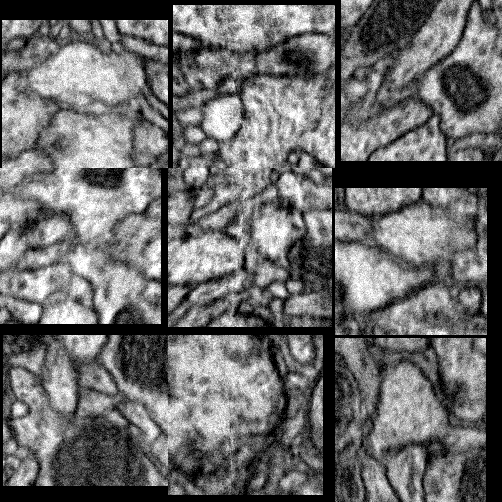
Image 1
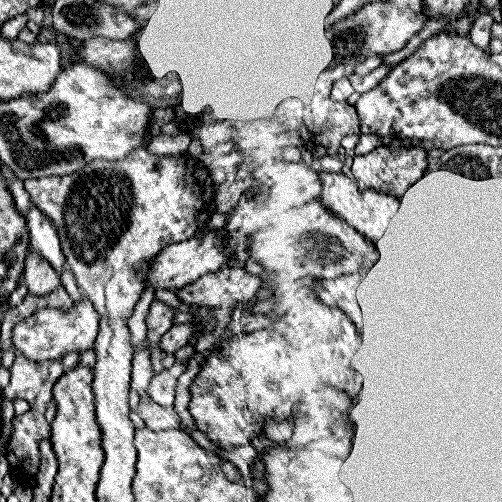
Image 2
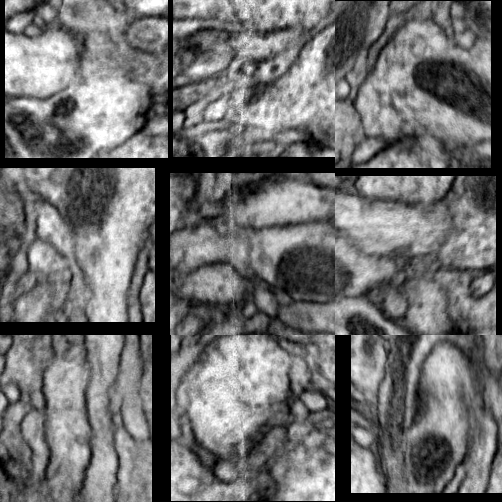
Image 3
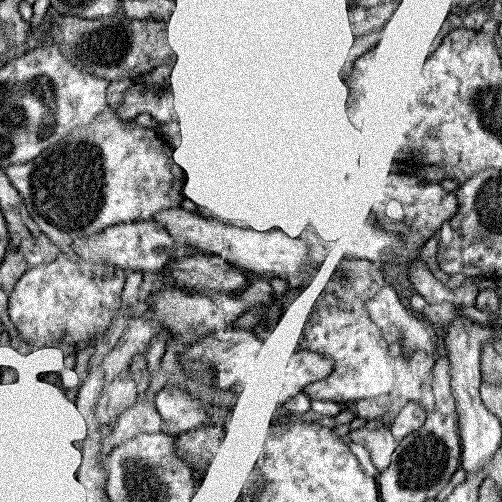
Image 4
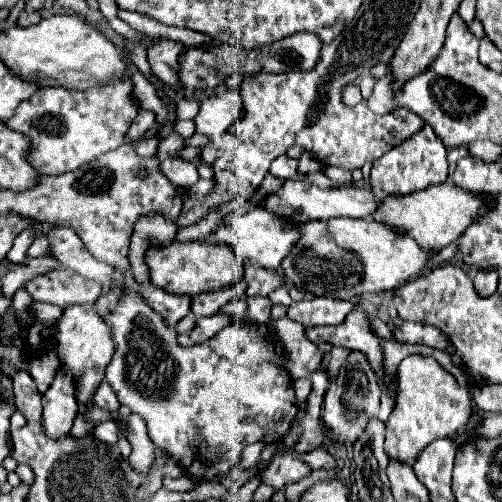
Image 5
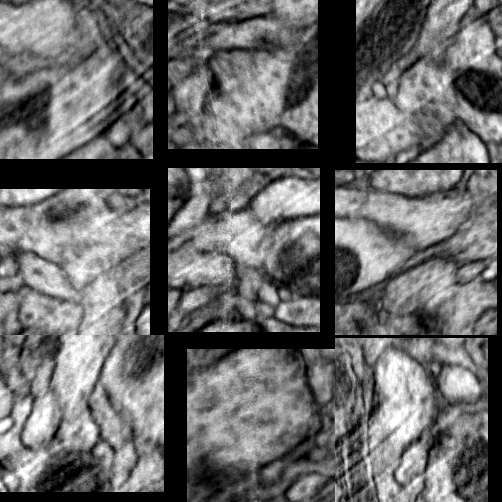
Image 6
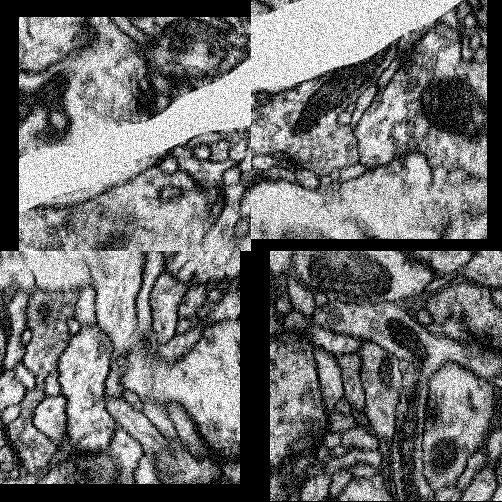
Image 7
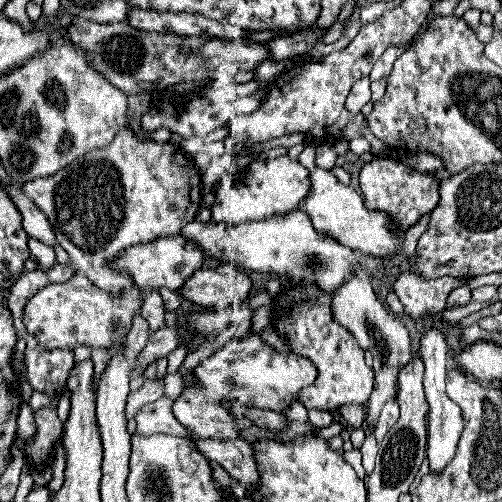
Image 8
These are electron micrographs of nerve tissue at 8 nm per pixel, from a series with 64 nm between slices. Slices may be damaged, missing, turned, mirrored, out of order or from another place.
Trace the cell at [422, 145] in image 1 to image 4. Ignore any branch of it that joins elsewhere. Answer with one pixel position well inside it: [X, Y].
[416, 210]

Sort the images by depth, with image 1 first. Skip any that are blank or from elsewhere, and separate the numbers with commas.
1, 5, 6, 7, 3, 2, 8, 4

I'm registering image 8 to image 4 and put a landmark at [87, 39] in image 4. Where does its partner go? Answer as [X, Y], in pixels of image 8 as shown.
[99, 44]

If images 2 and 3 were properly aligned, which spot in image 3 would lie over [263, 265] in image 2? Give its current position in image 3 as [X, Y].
[248, 267]

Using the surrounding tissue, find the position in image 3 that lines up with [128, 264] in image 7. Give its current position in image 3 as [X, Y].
[117, 261]

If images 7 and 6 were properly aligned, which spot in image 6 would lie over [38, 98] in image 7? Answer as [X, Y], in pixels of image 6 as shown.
[21, 108]

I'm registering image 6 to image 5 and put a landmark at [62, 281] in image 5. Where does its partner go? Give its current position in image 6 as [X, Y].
[51, 310]

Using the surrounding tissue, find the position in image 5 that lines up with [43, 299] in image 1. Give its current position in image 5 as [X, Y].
[59, 300]

